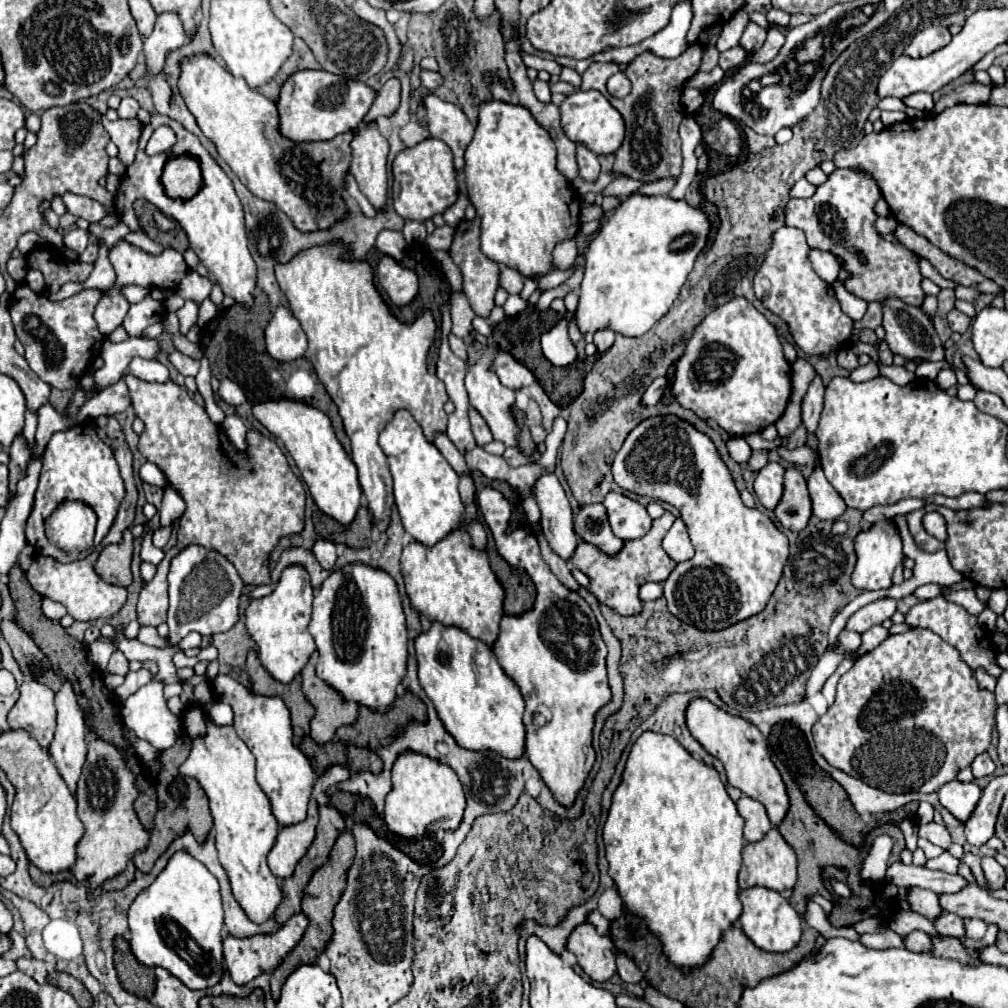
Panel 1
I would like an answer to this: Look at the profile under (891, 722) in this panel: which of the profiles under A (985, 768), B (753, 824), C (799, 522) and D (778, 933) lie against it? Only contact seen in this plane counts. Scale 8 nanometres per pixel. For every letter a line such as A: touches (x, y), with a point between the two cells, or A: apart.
A: touches (975, 757)
B: apart
C: apart
D: apart

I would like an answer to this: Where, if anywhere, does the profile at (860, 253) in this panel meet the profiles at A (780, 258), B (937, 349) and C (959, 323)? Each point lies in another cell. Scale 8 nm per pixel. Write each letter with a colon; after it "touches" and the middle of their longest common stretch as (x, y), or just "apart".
A: touches (803, 231)
B: touches (901, 301)
C: apart

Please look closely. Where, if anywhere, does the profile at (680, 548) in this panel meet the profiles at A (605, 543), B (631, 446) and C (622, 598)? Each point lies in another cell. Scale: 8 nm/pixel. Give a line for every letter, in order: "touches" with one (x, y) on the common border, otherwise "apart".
A: apart
B: touches (690, 540)
C: touches (662, 545)

